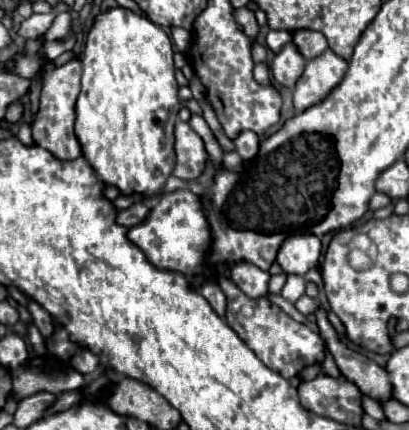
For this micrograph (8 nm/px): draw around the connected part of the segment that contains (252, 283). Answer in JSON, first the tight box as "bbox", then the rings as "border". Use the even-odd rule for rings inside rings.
{"bbox":[230,262,270,298],"border":[[[248,262],[234,264],[230,268],[230,278],[250,298],[260,298],[260,296],[266,296],[266,292],[268,292],[270,274]]]}

